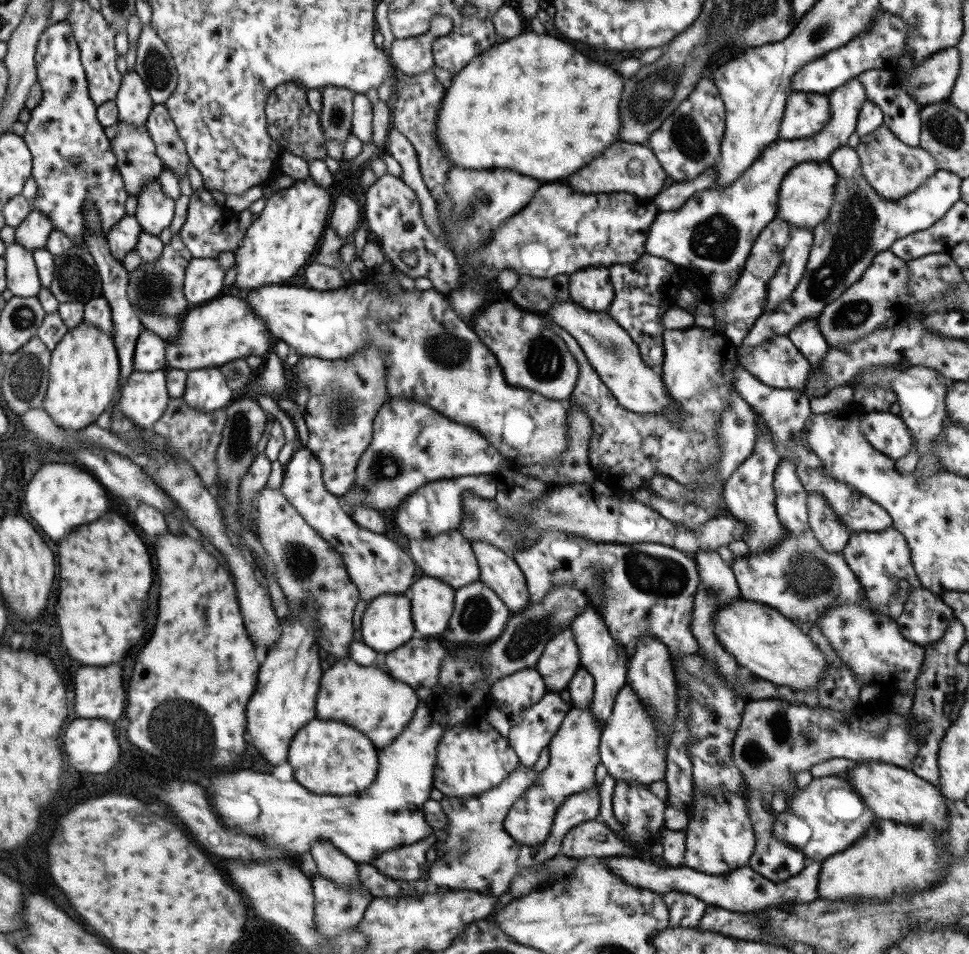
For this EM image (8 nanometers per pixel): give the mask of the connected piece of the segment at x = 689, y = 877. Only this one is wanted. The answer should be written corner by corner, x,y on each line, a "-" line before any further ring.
612,856
602,857
603,864
615,876
631,886
644,888
657,894
677,891
689,894
702,900
707,905
723,907
733,913
753,913
765,909
769,905
777,906
787,903
808,903
818,899
817,883
820,871
820,862
807,860
803,870
787,880
774,883
763,878
747,864
723,875
709,875
697,872
685,866
659,868
643,856

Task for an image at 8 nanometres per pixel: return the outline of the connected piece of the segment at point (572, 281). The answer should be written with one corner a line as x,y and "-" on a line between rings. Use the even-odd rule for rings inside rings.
588,266
568,275
569,300
593,312
608,309
614,294
606,266

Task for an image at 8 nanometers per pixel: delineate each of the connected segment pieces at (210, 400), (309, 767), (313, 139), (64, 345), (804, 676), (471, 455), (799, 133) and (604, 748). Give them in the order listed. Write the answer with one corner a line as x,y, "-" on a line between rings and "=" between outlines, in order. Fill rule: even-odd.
205,367
186,371
184,401
203,412
225,408
233,392
225,384
225,377
219,367
=
311,720
301,732
297,732
289,744
287,762
293,768
295,780
313,794
349,796
365,790
377,772
377,752
367,738
337,722
=
284,82
267,96
264,104
264,117
268,132
280,146
280,150
300,156
305,162
325,158
325,137
323,136
318,113
312,112
306,102
306,89
299,84
=
81,321
72,329
67,329
50,351
48,383
42,406
57,426
79,431
93,424
99,414
112,408
118,380
118,356
112,337
=
736,598
712,616
718,643
756,678
797,690
817,688
828,671
828,662
797,623
766,604
=
386,399
372,420
372,441
361,454
354,472
354,484
365,491
367,508
381,513
385,508
399,506
405,497
413,494
422,484
443,478
479,476
497,473
508,460
492,450
489,442
469,425
445,418
426,404
411,399
=
792,92
785,101
778,138
806,140
821,132
830,117
827,95
=
623,685
614,698
611,715
600,730
598,753
600,763
605,766
608,775
623,782
635,781
639,784
651,784
663,780
666,769
665,750
667,740
654,727
654,720
643,709
640,700
631,687

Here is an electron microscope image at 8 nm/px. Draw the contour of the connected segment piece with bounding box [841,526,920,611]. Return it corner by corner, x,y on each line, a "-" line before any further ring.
892,526
877,532
861,531
849,535
841,555
847,567
857,577
866,599
872,606
887,611
889,599
898,589
901,580
908,583
908,590
920,587
910,563
910,552
904,536

